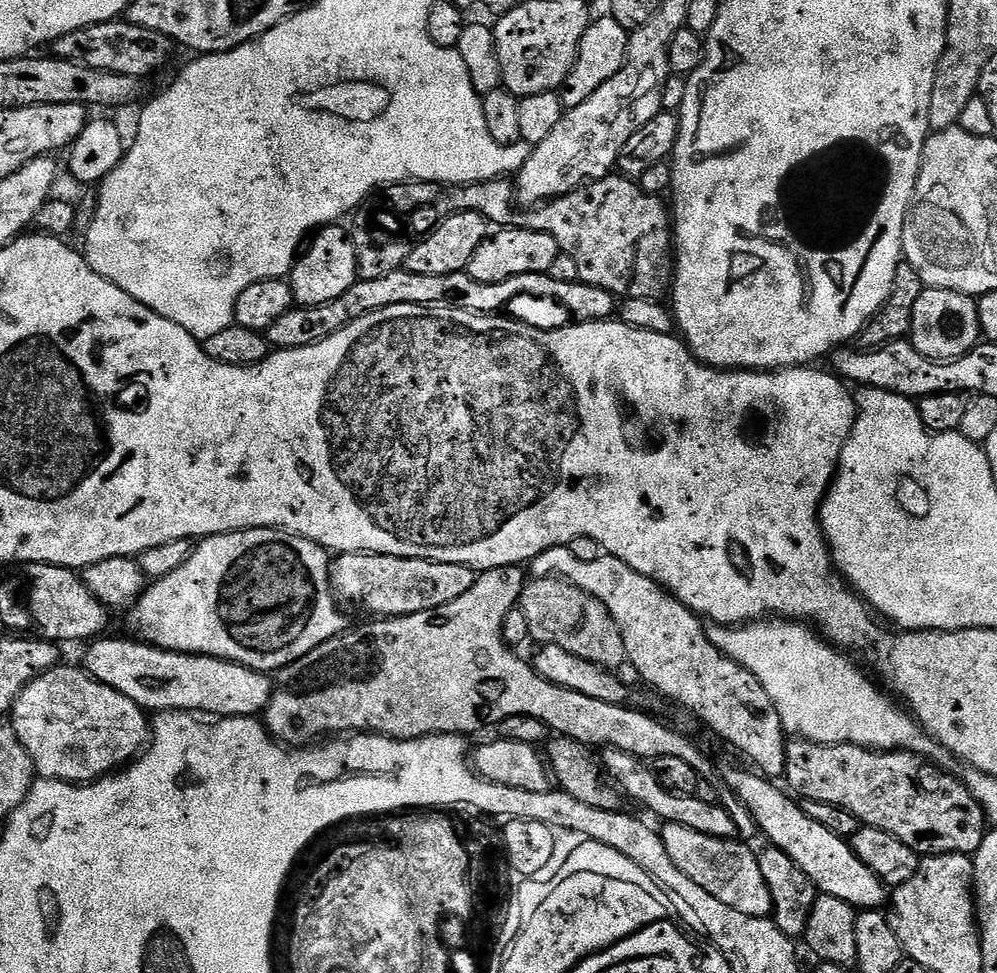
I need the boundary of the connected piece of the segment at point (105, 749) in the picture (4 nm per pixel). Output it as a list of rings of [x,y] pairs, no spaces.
[[[57,666],[34,678],[22,690],[10,713],[12,729],[22,738],[32,736],[30,751],[35,771],[46,780],[65,780],[67,784],[87,786],[127,765],[143,753],[150,740],[150,720],[145,709],[110,686],[92,679],[83,667]]]

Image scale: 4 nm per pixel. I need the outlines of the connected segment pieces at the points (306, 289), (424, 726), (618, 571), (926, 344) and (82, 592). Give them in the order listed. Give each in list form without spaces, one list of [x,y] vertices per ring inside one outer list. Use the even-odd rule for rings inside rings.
[[[325,226],[311,237],[310,243],[303,249],[302,255],[293,264],[290,273],[292,293],[296,304],[306,306],[322,306],[322,302],[334,302],[341,294],[346,294],[350,286],[358,279],[356,274],[356,248],[352,244],[349,229],[344,226]]]
[[[519,564],[485,568],[477,575],[474,586],[470,586],[470,590],[466,590],[466,594],[454,598],[454,602],[446,602],[446,606],[438,606],[434,610],[422,610],[418,614],[410,614],[409,616],[376,618],[371,621],[373,624],[364,624],[361,628],[349,627],[340,635],[322,642],[322,646],[310,650],[310,654],[306,654],[298,662],[281,668],[279,672],[275,673],[272,697],[268,707],[262,713],[263,723],[268,731],[285,745],[308,746],[329,734],[375,734],[388,736],[392,740],[417,740],[423,736],[439,735],[467,737],[468,732],[476,732],[479,728],[486,727],[487,724],[496,724],[499,720],[510,719],[511,716],[529,716],[530,719],[537,720],[538,723],[545,724],[548,728],[553,728],[551,731],[557,736],[569,736],[583,744],[595,746],[597,749],[600,747],[600,750],[617,748],[626,754],[637,756],[639,760],[645,762],[651,762],[658,758],[679,758],[685,760],[689,766],[694,766],[694,770],[705,785],[712,784],[715,780],[719,781],[722,776],[721,769],[719,767],[716,769],[715,762],[690,737],[675,732],[670,725],[663,724],[662,721],[655,720],[652,716],[647,716],[644,710],[639,707],[598,702],[598,698],[586,698],[586,694],[578,694],[574,690],[554,686],[554,682],[546,682],[546,678],[539,676],[527,659],[523,660],[522,657],[512,653],[515,651],[504,643],[504,623],[506,622],[506,614],[510,614],[510,610],[519,605],[520,595],[526,583],[526,572],[525,576],[524,572],[525,569]]]
[[[567,546],[551,548],[538,554],[530,561],[530,572],[536,578],[559,576],[569,580],[574,586],[586,590],[594,598],[598,598],[598,602],[602,602],[606,610],[610,610],[622,634],[622,642],[626,646],[628,655],[627,663],[630,668],[632,664],[633,670],[649,684],[647,687],[653,693],[661,692],[662,695],[669,696],[674,703],[689,708],[706,727],[733,744],[753,764],[749,765],[759,770],[765,777],[783,777],[788,740],[782,718],[774,702],[770,702],[770,694],[762,690],[762,682],[758,682],[758,678],[754,678],[750,670],[746,670],[713,646],[708,640],[705,625],[700,625],[703,624],[701,617],[688,609],[682,601],[677,600],[671,592],[667,592],[663,586],[646,578],[646,574],[638,574],[638,570],[626,566],[626,562],[607,554],[598,558],[598,562],[578,562],[578,558],[574,558],[574,554]]]
[[[925,287],[924,293],[914,302],[910,339],[918,351],[931,360],[957,360],[977,344],[981,343],[980,319],[973,297],[946,290],[945,288]]]
[[[38,564],[31,569],[32,585],[26,588],[27,608],[32,613],[32,623],[43,639],[91,641],[99,637],[108,624],[109,609],[104,607],[84,585],[83,579],[73,569],[59,568],[56,564]]]

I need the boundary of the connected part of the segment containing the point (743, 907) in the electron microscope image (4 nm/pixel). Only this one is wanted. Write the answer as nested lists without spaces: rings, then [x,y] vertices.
[[[665,823],[663,827],[659,833],[660,841],[666,846],[666,854],[670,854],[670,862],[674,862],[674,866],[678,866],[678,870],[682,870],[690,882],[702,886],[706,894],[718,898],[722,906],[738,910],[738,914],[754,918],[771,917],[770,886],[766,886],[762,869],[744,843],[736,838],[710,838],[710,834],[698,834],[698,830],[690,830],[690,826]]]

